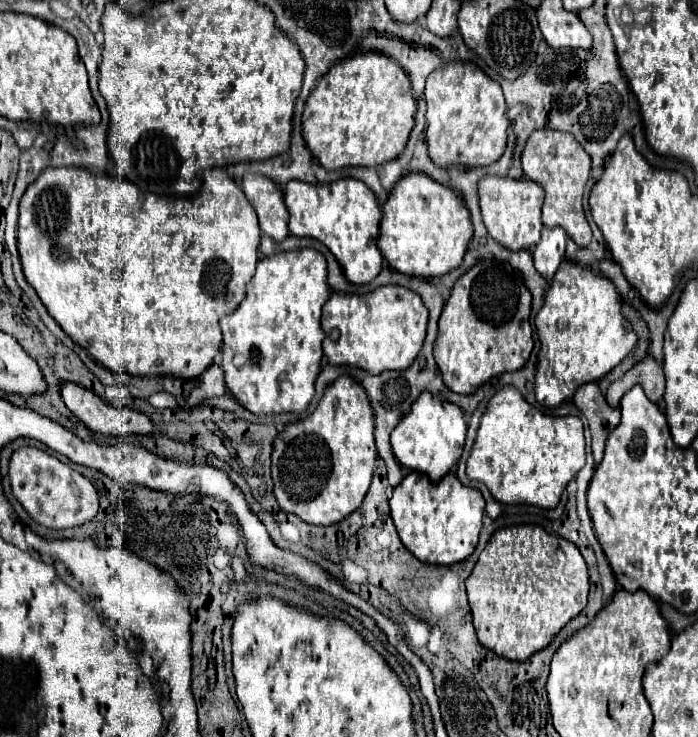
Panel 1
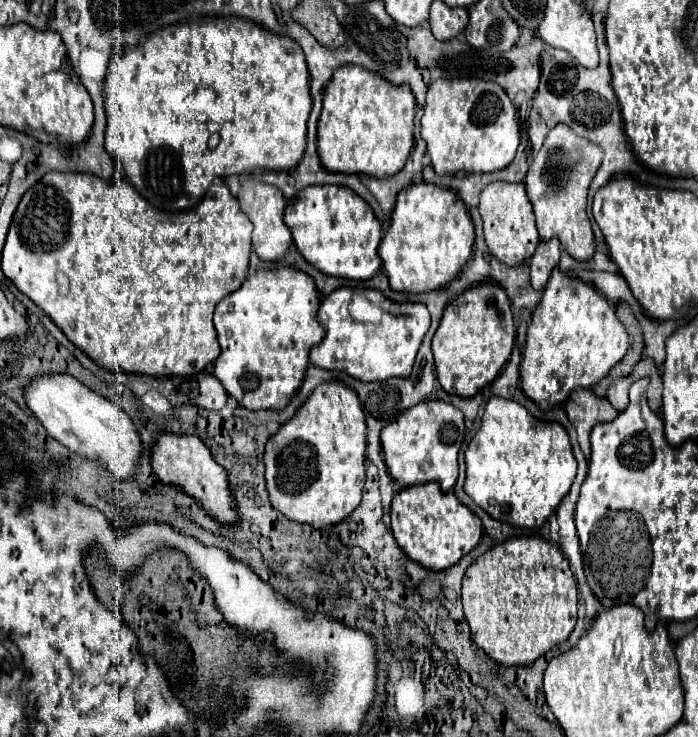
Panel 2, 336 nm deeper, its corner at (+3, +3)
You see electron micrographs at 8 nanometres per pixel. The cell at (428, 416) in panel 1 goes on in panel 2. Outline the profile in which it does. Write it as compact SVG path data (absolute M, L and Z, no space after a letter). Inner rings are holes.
M426 400L402 412L382 430L382 452L390 476L400 486L438 482L442 492L452 490L458 478L458 450L464 440L464 414L442 400Z

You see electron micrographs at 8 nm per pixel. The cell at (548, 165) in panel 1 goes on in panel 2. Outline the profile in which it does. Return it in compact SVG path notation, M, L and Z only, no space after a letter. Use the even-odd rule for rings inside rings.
M556 124L548 132L524 180L528 198L534 206L540 238L550 240L550 236L556 236L562 248L576 260L590 260L594 254L594 236L586 214L586 194L600 162L602 152L596 144L576 136L566 124Z

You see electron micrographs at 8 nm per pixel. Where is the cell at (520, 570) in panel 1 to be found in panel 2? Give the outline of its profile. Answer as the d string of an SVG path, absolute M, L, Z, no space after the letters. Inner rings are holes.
M528 536L500 542L468 566L462 604L478 648L502 666L526 666L570 636L578 614L578 590L562 550L542 536Z

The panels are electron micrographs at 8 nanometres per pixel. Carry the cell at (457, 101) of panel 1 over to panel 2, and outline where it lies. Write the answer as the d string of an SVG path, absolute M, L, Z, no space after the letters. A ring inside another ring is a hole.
M440 78L428 88L420 134L428 144L428 154L436 174L444 176L452 172L496 172L506 168L516 156L520 144L520 122L516 106L496 82L478 78Z

